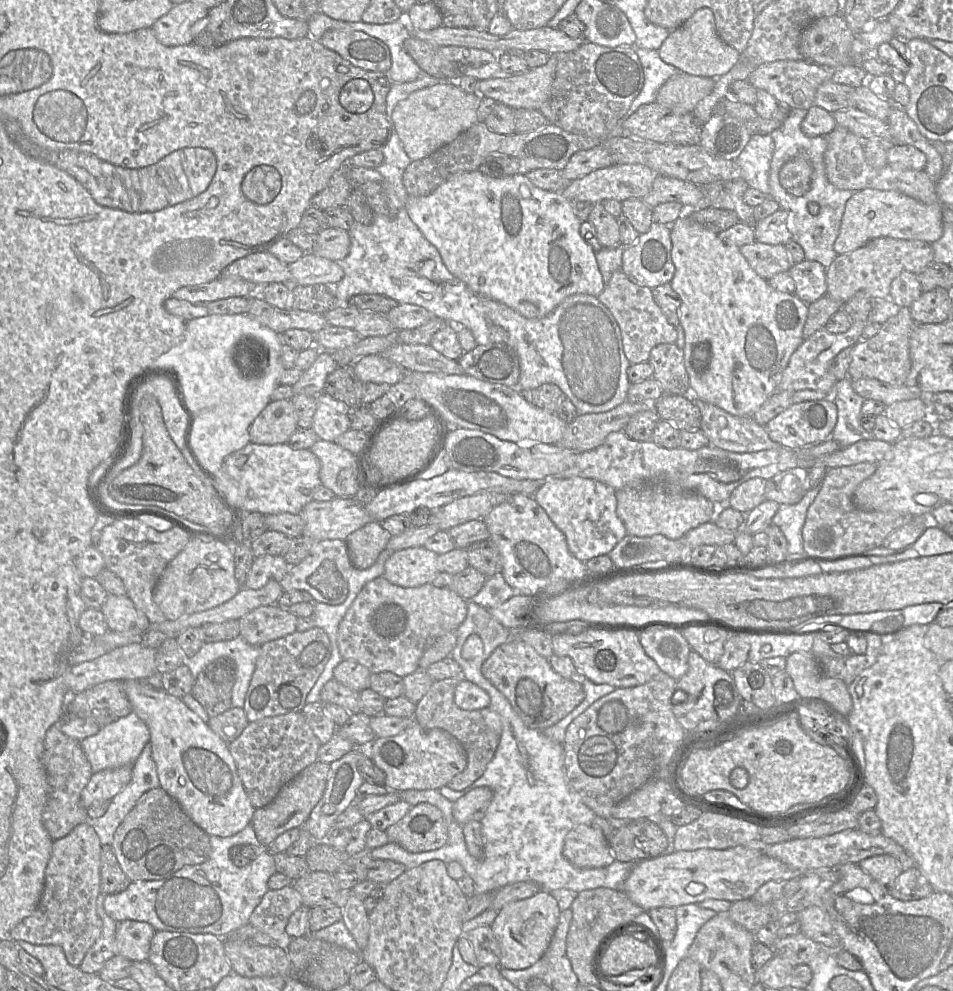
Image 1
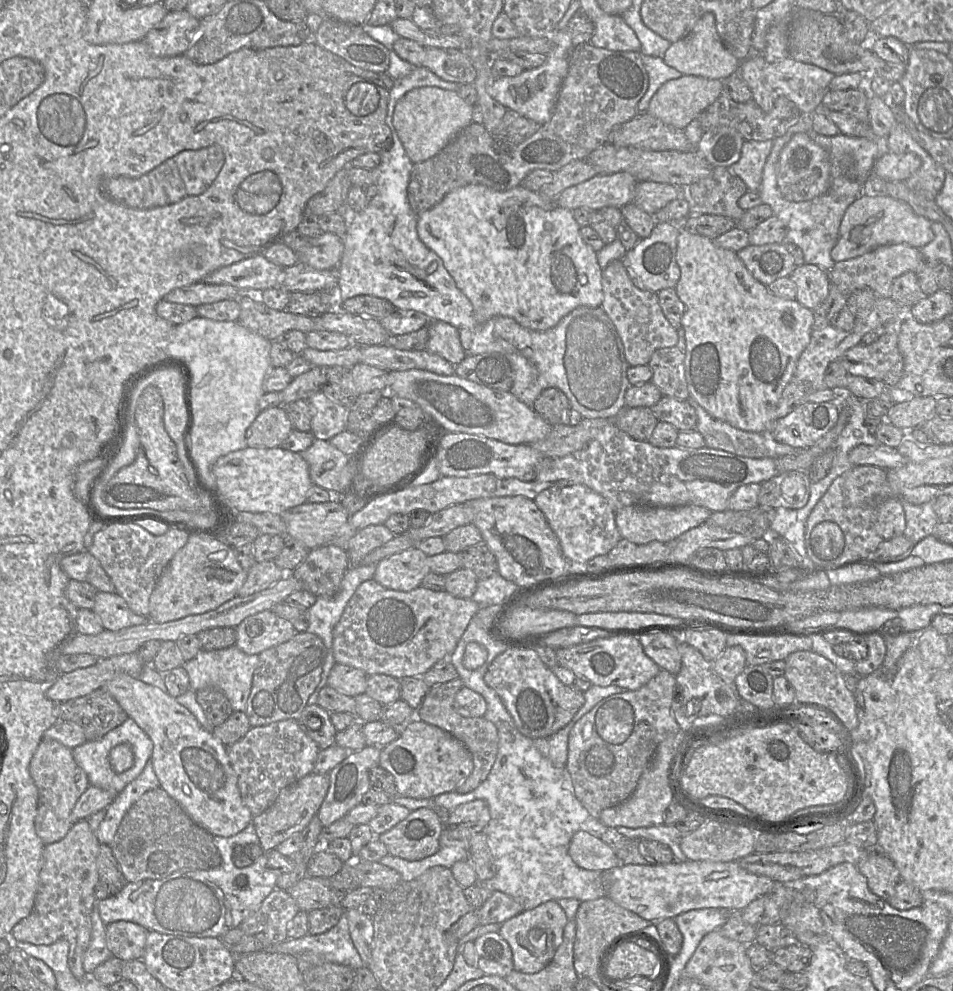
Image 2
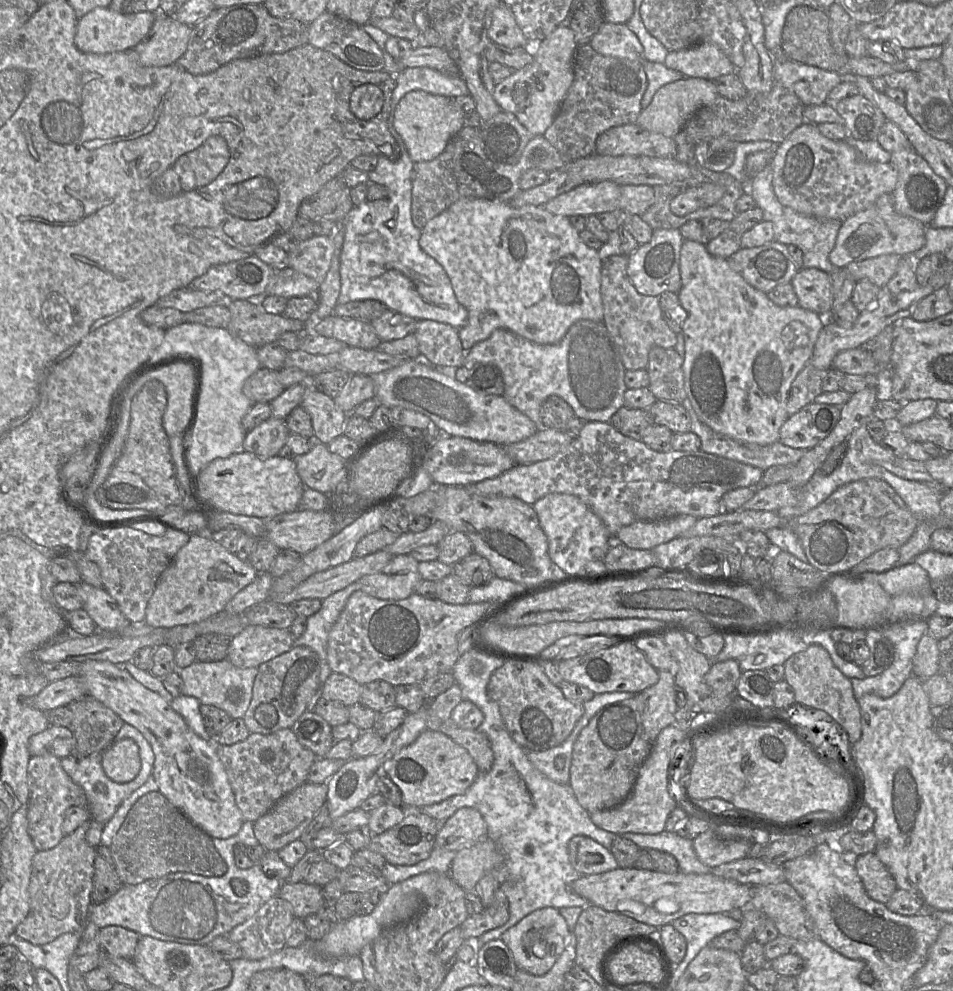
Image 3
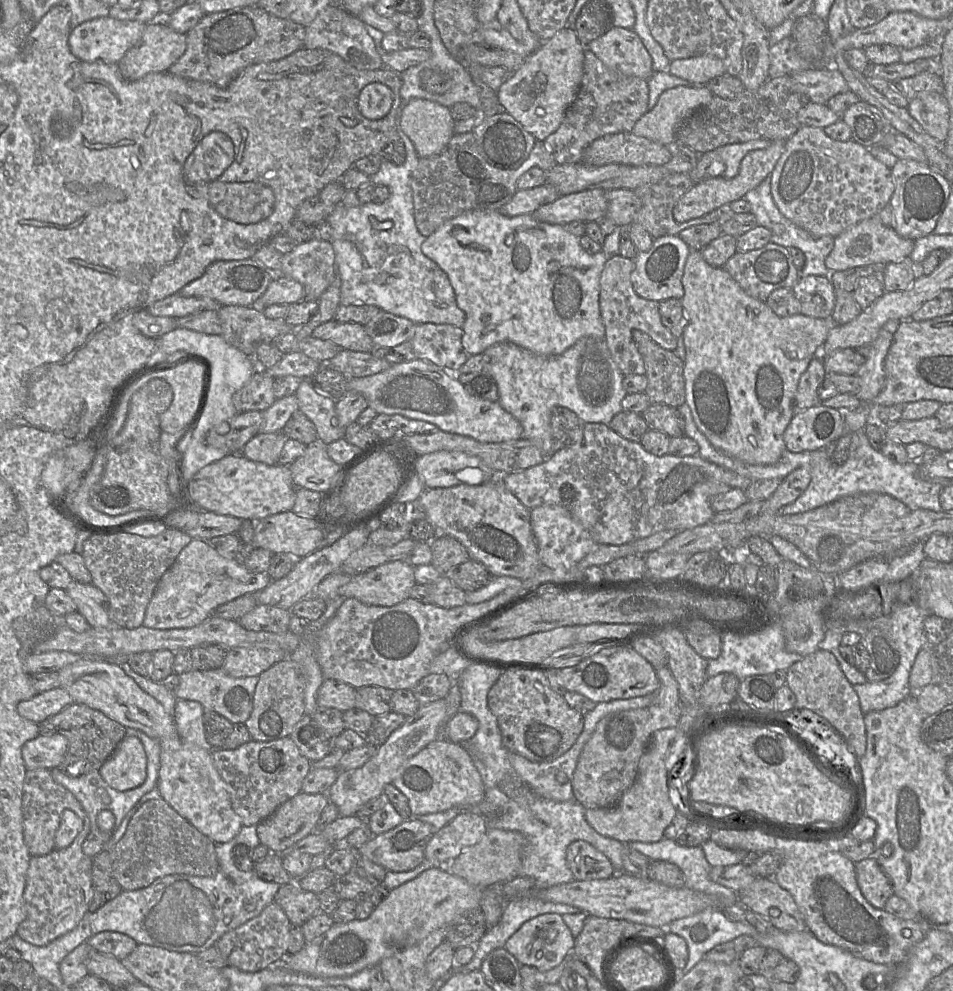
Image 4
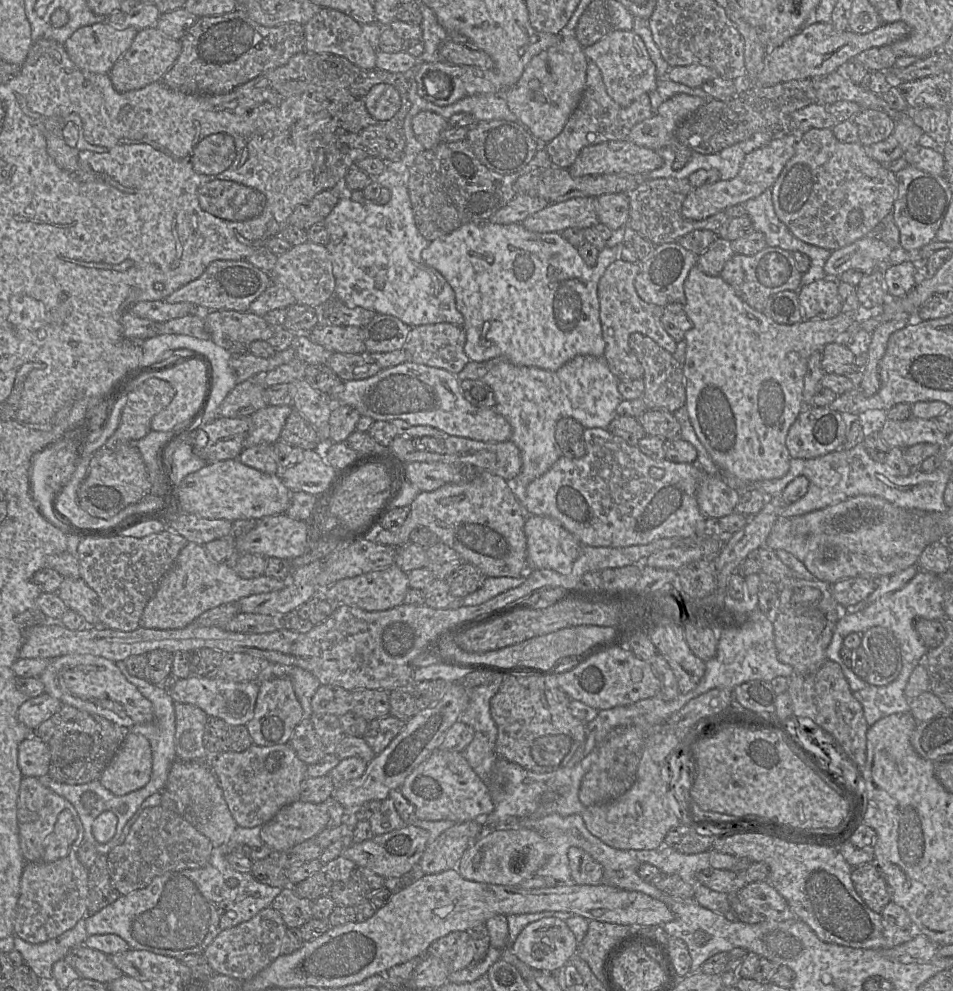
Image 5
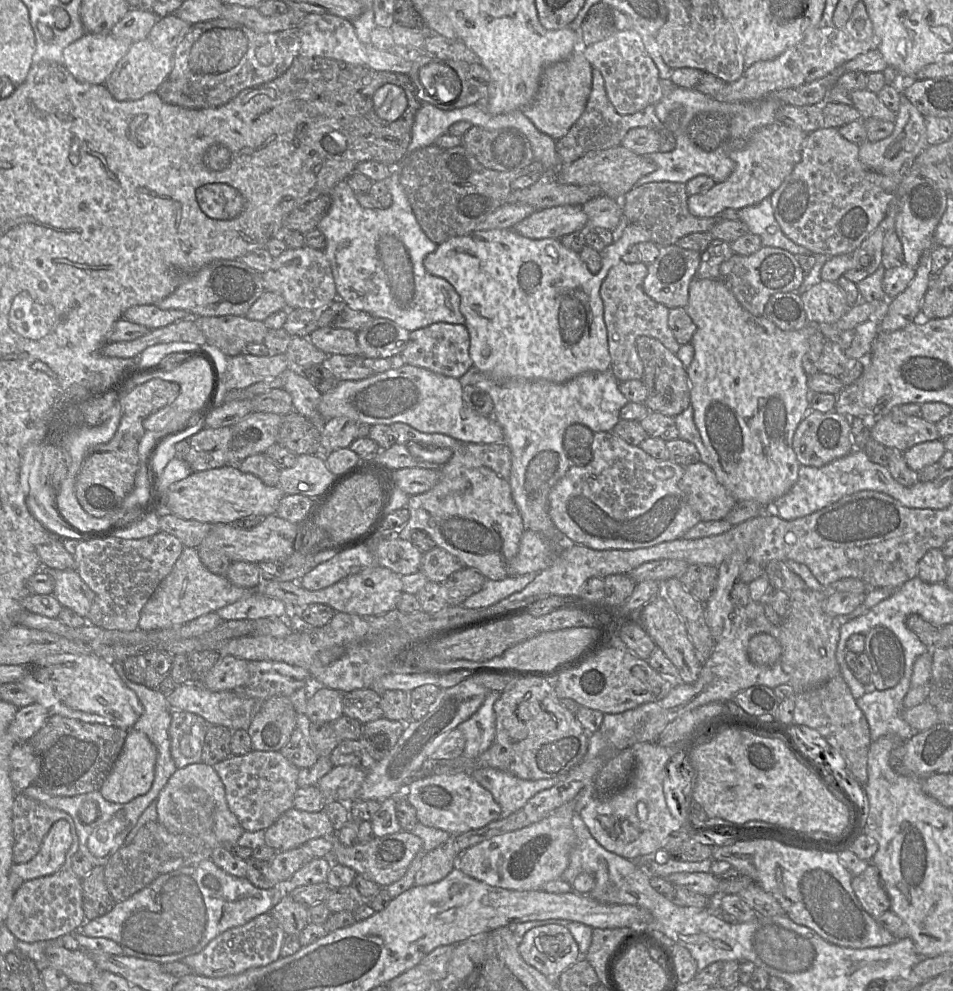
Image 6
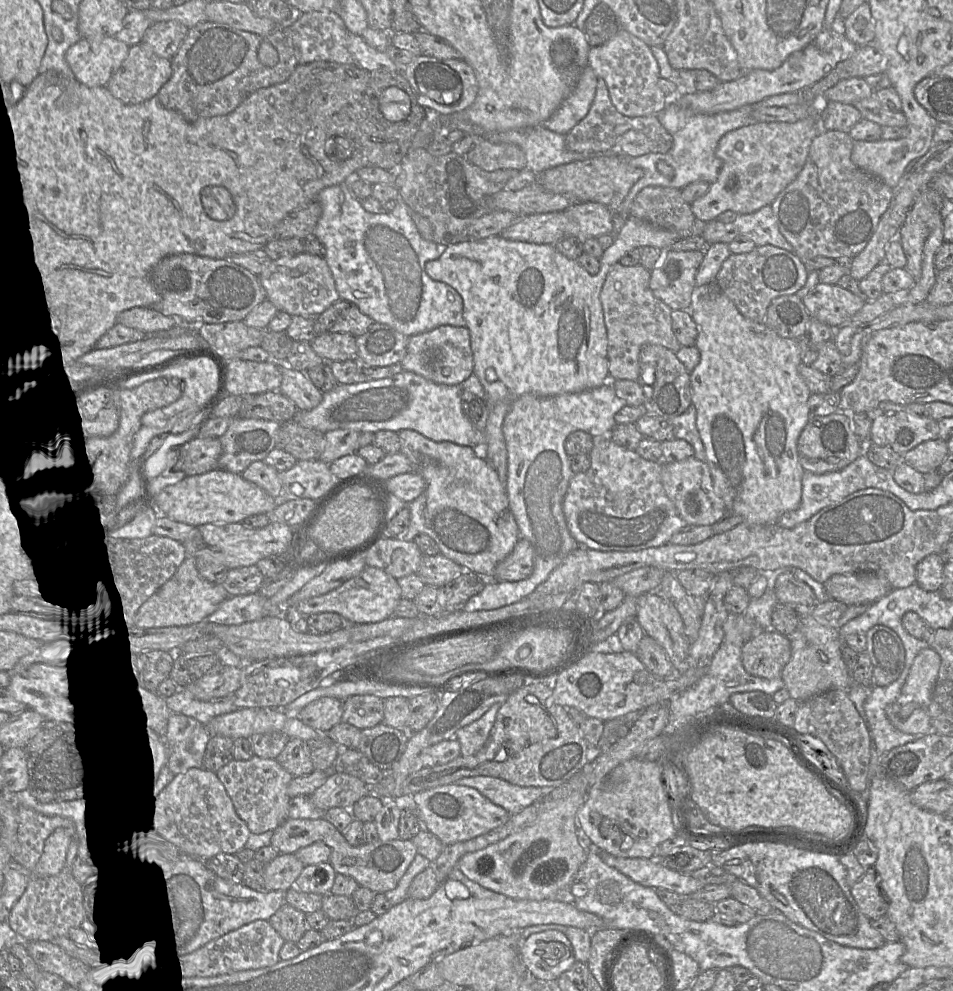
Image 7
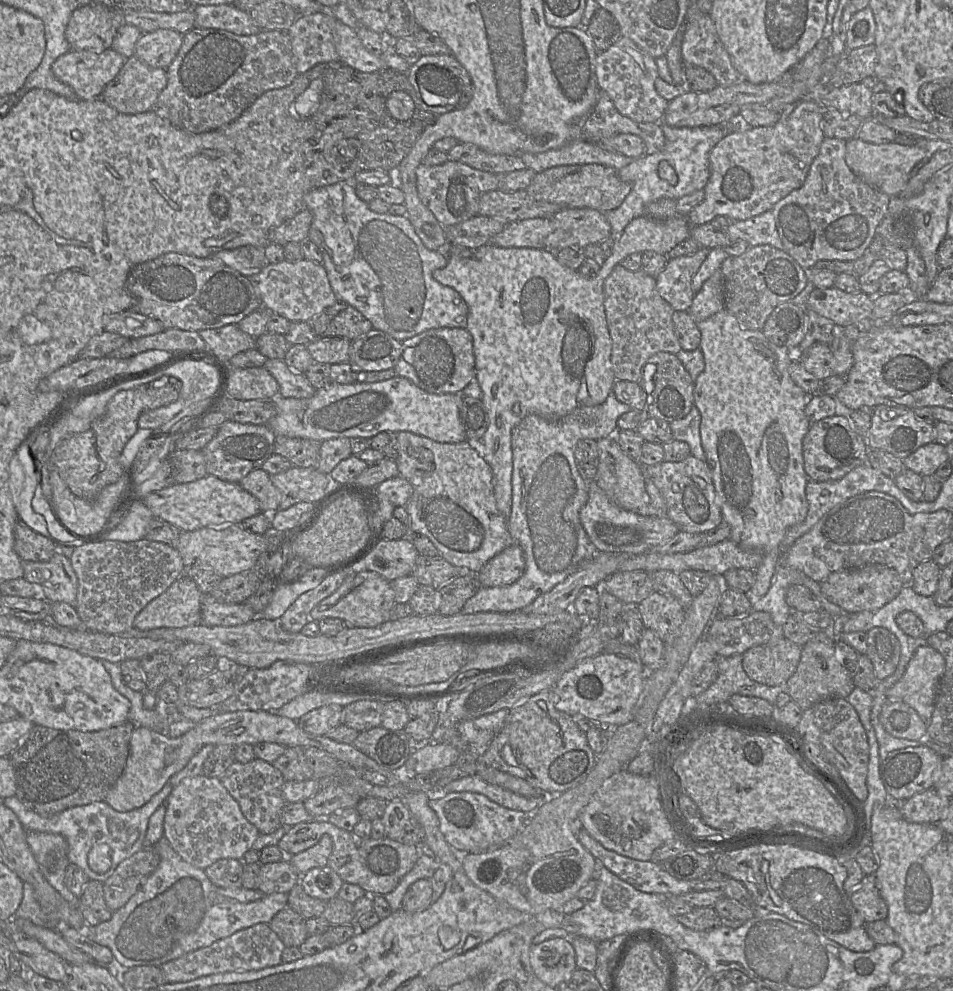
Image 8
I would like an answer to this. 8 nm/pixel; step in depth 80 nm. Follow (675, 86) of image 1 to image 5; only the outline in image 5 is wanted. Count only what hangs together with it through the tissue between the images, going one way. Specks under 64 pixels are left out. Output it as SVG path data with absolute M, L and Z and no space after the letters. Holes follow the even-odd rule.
M676 94L664 101L651 118L633 126L627 140L653 150L666 147L675 139L678 126L704 103L698 96Z

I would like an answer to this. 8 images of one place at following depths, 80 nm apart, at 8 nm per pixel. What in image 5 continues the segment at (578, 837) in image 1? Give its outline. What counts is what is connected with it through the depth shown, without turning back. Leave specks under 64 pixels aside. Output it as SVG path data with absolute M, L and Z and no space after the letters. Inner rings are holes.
M570 847L568 859L573 883L579 885L602 883L603 868L587 852L578 847Z

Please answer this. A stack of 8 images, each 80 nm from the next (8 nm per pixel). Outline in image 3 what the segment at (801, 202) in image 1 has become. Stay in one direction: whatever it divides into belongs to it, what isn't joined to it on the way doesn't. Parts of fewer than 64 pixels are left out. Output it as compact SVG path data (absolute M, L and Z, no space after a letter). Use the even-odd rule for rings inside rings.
M770 163L753 178L747 180L745 193L751 195L756 202L756 206L763 211L763 221L769 221L773 224L774 241L785 245L795 245L801 249L803 253L803 268L817 268L831 274L835 269L838 269L830 262L829 255L835 247L842 221L822 220L806 216L782 205L774 193L772 180L773 173Z

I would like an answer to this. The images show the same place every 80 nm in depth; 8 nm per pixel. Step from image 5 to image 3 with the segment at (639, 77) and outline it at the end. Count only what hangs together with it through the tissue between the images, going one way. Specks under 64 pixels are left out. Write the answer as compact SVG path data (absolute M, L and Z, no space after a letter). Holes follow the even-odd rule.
M605 21L589 45L604 56L643 61L644 48L626 24Z

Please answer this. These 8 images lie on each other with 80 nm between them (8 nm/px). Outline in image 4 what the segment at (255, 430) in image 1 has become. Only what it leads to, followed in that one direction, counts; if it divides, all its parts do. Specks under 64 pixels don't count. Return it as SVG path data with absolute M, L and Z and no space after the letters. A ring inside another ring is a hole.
M283 430L275 433L257 433L248 441L241 453L250 460L276 465L286 440Z

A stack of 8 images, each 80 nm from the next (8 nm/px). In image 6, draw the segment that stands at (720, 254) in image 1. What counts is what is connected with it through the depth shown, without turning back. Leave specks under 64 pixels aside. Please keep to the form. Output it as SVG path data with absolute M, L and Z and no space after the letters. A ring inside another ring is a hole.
M695 277L689 286L689 302L685 308L688 315L696 325L696 331L692 337L691 344L694 347L694 357L686 372L690 384L690 405L693 407L694 423L700 433L700 437L711 458L711 469L716 475L718 482L737 501L752 500L764 508L770 507L774 501L787 494L798 480L799 463L793 450L793 436L801 420L810 409L810 390L807 384L807 374L803 368L802 360L809 349L809 338L817 331L821 331L827 339L835 339L841 332L853 329L859 324L874 318L887 305L885 302L859 302L852 306L838 321L831 324L811 324L796 331L783 331L765 316L756 317L745 310L733 293L719 279L701 279Z

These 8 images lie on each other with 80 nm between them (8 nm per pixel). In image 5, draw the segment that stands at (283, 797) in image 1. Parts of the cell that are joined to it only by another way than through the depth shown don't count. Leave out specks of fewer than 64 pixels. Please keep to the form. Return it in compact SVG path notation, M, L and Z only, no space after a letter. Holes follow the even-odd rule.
M297 800L281 808L270 821L262 825L260 836L264 844L268 845L273 852L282 852L314 838L327 828L328 820L327 802L314 804Z

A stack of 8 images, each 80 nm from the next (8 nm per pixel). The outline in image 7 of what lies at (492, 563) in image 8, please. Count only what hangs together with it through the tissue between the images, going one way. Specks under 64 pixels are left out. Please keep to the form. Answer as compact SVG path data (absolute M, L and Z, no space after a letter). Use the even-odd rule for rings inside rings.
M520 538L513 551L499 562L493 578L496 581L520 581L529 577L534 570L534 548Z

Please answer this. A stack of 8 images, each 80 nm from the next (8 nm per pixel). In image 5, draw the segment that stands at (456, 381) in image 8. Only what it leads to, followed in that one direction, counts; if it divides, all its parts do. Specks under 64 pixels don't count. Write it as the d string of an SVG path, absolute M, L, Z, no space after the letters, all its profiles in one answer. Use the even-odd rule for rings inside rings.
M444 322L426 324L411 328L403 351L407 362L444 369L457 375L470 361L464 350L465 343L466 334L463 327Z

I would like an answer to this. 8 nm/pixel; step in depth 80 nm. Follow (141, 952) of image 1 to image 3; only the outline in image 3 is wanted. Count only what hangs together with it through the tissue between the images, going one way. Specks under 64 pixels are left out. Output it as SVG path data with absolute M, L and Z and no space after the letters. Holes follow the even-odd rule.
M107 926L98 934L101 949L114 957L131 960L141 936L121 926Z

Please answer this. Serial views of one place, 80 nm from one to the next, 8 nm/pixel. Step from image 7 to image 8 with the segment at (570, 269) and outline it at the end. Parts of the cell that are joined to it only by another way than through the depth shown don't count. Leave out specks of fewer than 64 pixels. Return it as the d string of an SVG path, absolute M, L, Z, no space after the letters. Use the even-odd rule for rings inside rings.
M639 216L634 218L625 227L622 234L614 239L614 247L612 253L606 257L605 261L600 267L598 275L592 278L586 278L580 274L579 271L572 270L561 265L555 254L549 252L544 248L528 248L528 247L499 247L491 243L484 244L476 249L473 249L470 257L461 257L449 253L448 262L444 268L437 269L433 272L433 278L439 283L452 287L465 300L468 306L467 315L467 331L473 338L473 353L475 357L475 378L482 390L482 401L486 407L489 424L483 437L480 440L482 443L482 457L490 466L493 473L493 487L496 499L496 505L499 512L508 520L511 513L512 506L512 471L513 471L513 455L511 447L511 435L513 428L527 415L535 414L546 419L559 419L578 406L594 406L602 404L613 390L614 377L612 363L611 363L611 349L612 341L606 322L606 315L604 309L604 281L611 273L613 268L621 262L625 257L632 253L643 253L646 251L654 251L659 254L667 255L676 245L682 241L690 238L690 223L685 217L678 217L671 220L655 220L646 216Z

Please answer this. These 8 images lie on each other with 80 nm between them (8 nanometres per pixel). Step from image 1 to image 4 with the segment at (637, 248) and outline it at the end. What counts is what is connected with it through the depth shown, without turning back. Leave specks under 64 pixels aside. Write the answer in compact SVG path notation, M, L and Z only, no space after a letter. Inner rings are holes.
M679 235L654 239L652 247L646 252L638 253L634 260L635 267L631 273L631 283L636 294L657 302L671 298L681 300L684 296L682 277L690 252L691 249Z

